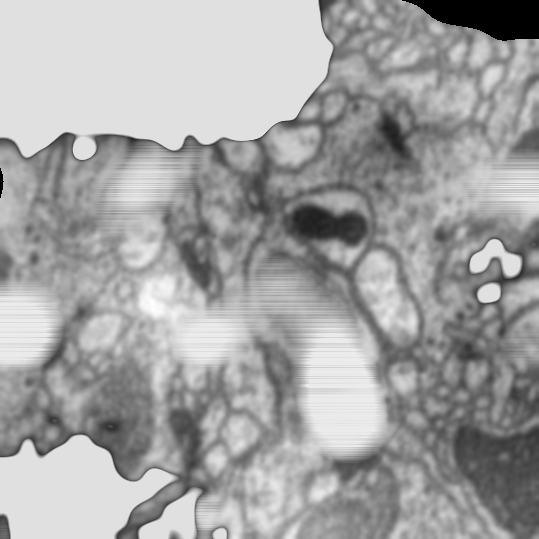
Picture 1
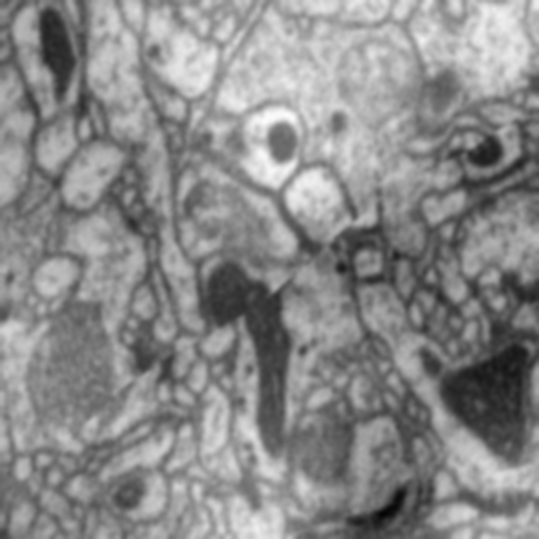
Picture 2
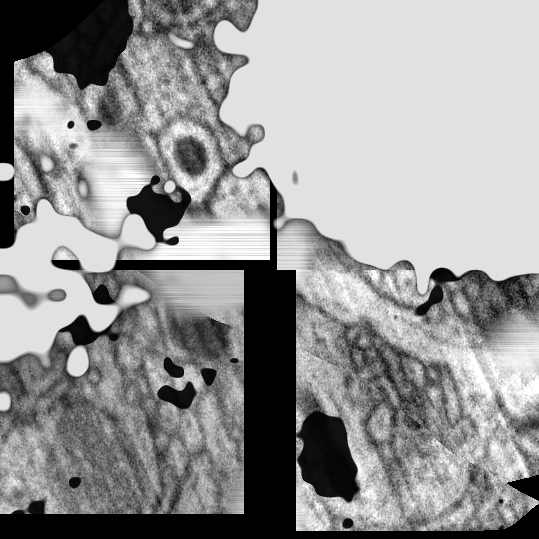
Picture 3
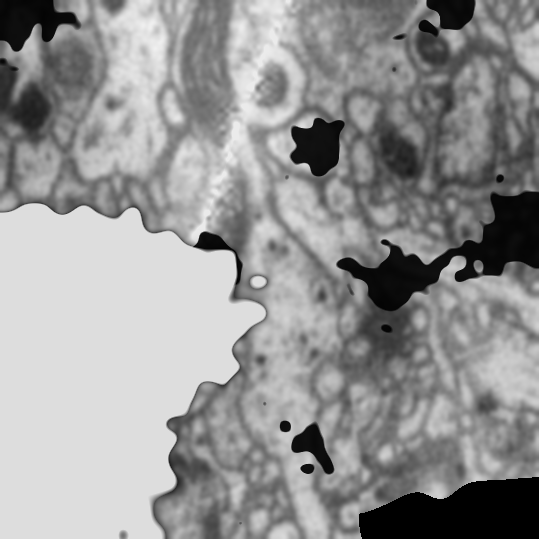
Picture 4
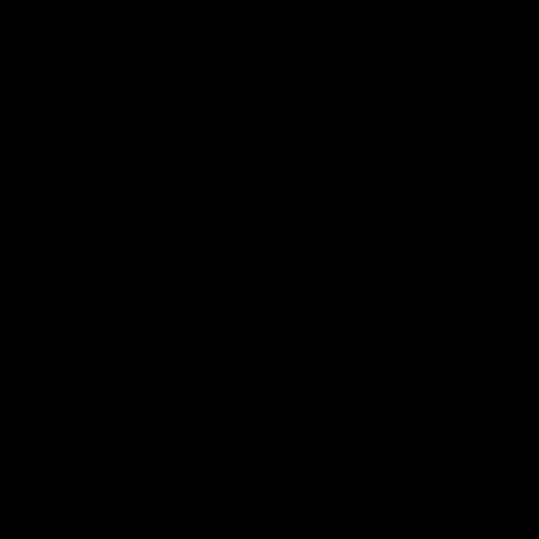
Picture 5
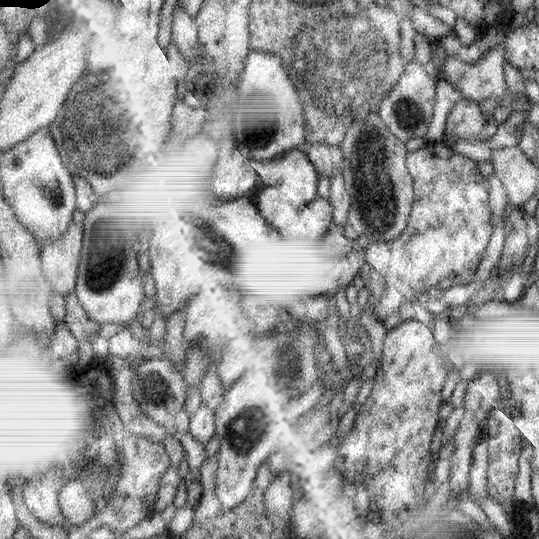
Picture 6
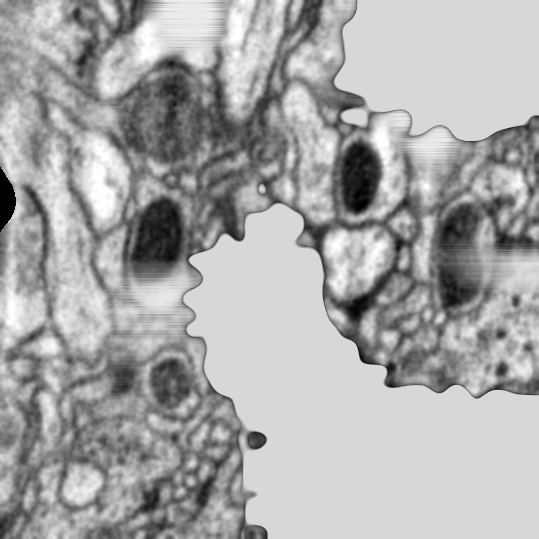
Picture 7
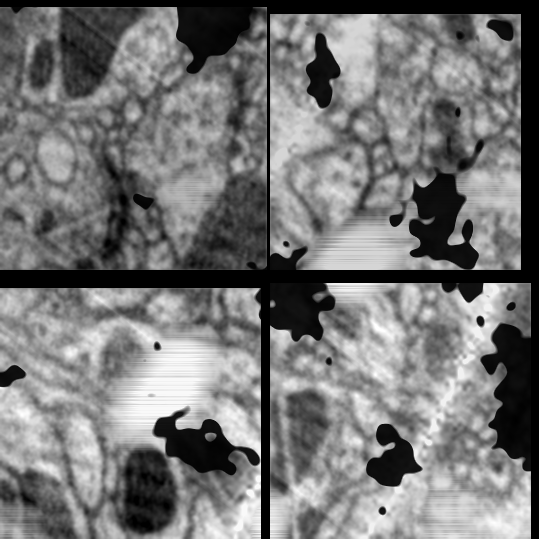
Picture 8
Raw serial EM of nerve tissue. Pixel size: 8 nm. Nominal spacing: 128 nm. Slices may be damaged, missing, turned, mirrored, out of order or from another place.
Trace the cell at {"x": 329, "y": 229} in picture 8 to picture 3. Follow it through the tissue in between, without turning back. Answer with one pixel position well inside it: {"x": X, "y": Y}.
{"x": 248, "y": 199}

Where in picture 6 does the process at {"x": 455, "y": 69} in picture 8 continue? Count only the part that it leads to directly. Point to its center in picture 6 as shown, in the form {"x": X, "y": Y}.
{"x": 409, "y": 110}

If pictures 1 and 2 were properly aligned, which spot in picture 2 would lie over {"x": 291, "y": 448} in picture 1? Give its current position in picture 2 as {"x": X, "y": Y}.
{"x": 268, "y": 352}

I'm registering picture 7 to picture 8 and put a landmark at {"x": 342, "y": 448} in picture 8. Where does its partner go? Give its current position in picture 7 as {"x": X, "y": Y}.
{"x": 45, "y": 461}

